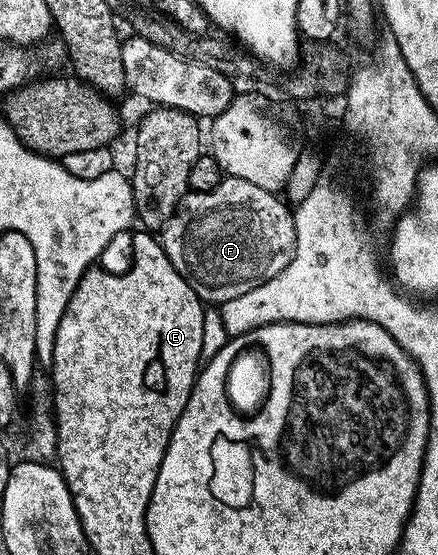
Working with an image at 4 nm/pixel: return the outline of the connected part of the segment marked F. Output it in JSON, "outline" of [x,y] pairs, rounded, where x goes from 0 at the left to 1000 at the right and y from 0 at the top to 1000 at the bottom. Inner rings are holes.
{"outline":[[[516,315],[482,342],[425,346],[390,393],[363,413],[363,431],[390,479],[400,479],[450,535],[470,550],[502,551],[527,537],[546,537],[546,530],[564,530],[564,523],[582,523],[582,515],[628,501],[655,479],[674,443],[674,400],[662,369],[635,348]]]}

